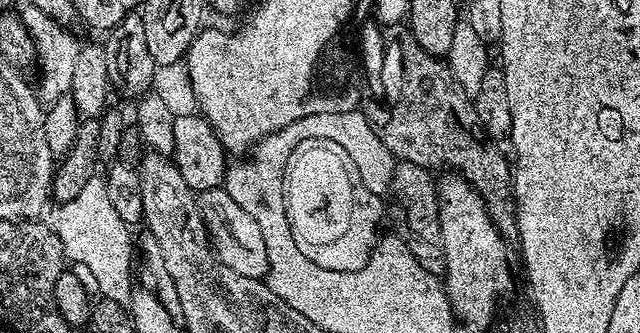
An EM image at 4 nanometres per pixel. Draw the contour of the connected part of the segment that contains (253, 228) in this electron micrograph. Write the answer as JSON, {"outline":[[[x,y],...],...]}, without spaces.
{"outline":[[[222,186],[208,191],[198,192],[199,212],[203,215],[203,224],[207,226],[207,237],[215,252],[215,256],[233,273],[241,273],[241,277],[263,279],[267,274],[269,257],[265,249],[265,237],[261,233],[261,225]]]}

